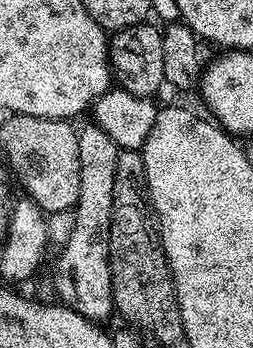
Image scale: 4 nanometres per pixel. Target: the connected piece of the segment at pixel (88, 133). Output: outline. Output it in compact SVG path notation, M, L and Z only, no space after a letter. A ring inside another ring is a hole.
M88 123L79 125L77 129L77 155L81 163L81 187L79 198L74 207L75 221L68 242L59 250L59 258L55 261L55 289L59 292L58 300L68 305L73 311L85 315L96 323L102 322L102 317L112 316L113 302L111 300L111 256L109 255L109 227L113 215L113 175L117 175L117 155L121 152L119 145L105 135L100 125Z

